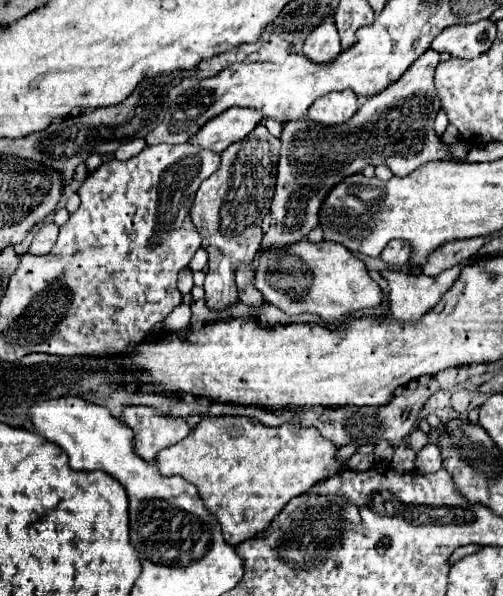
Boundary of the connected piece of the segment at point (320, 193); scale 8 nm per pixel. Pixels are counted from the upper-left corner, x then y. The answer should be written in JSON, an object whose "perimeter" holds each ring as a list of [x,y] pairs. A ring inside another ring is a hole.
{"perimeter":[[[429,48],[425,56],[417,58],[411,68],[397,80],[397,84],[391,84],[391,88],[385,88],[385,92],[379,92],[377,96],[371,96],[353,116],[353,120],[347,120],[345,124],[329,126],[329,124],[313,124],[313,120],[287,120],[283,122],[281,130],[281,156],[277,166],[277,188],[271,202],[271,228],[263,236],[261,246],[283,246],[293,244],[295,240],[301,240],[317,226],[317,212],[321,210],[321,200],[329,194],[329,188],[335,188],[337,182],[345,180],[345,176],[353,176],[353,172],[363,172],[369,164],[371,166],[389,166],[395,176],[407,176],[409,172],[417,170],[421,164],[431,160],[445,160],[451,154],[455,158],[463,158],[467,154],[465,150],[445,150],[445,146],[437,140],[433,122],[437,112],[441,110],[441,100],[435,92],[433,84],[433,72],[439,64],[439,52]]]}

